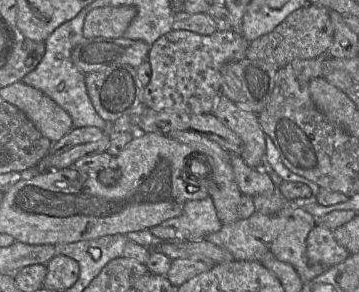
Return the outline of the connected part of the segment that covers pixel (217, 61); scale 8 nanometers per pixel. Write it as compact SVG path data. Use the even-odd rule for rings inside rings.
M171 30L149 49L151 78L144 86L142 106L165 112L212 113L221 94L223 65L246 58L249 41L233 30L200 35L188 30Z

